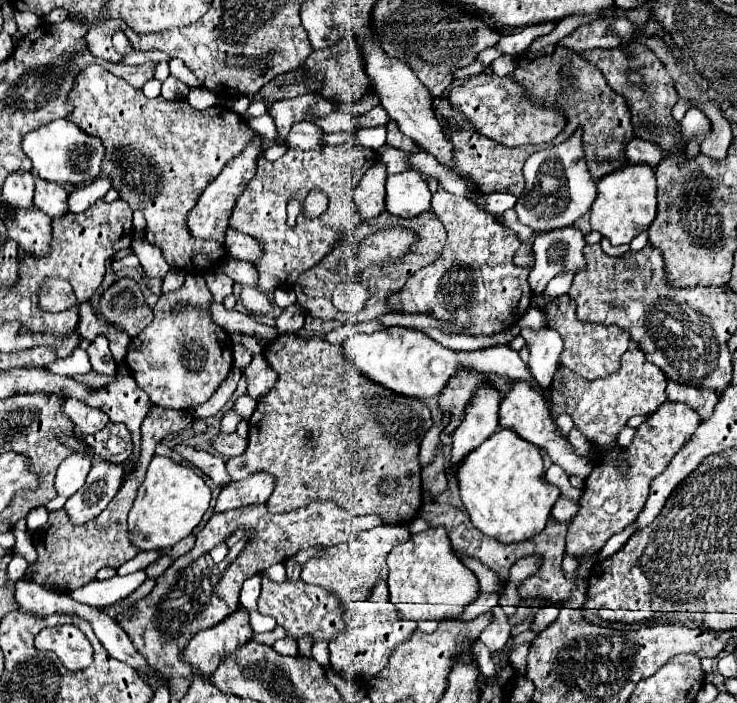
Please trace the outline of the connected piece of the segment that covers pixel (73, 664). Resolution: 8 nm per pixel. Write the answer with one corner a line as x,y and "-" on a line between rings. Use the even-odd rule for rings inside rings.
56,625
42,629
34,639
36,649
58,655
66,669
84,669
92,663
92,647
76,625

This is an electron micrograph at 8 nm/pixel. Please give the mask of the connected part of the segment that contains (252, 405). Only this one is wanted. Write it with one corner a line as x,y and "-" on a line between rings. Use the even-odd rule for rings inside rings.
242,395
242,397
238,397
236,403
234,403
234,411
240,411
240,415
242,415
244,419
248,419
254,409
256,409
256,401
254,401
250,395

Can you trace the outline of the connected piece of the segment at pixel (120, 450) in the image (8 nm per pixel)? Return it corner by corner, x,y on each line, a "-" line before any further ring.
108,423
102,431
88,435
86,443
100,459
116,465
124,463
132,453
132,439
126,427
120,427
120,423

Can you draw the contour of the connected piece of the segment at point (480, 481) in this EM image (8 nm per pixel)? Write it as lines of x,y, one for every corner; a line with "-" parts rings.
496,431
480,449
472,451
456,471
456,479
470,521
500,543
518,543
538,535
546,527
552,505
560,495
560,489
544,477
540,449
516,439
512,431

